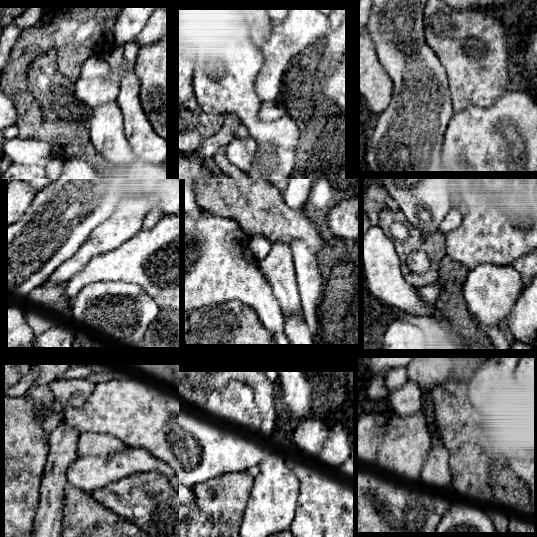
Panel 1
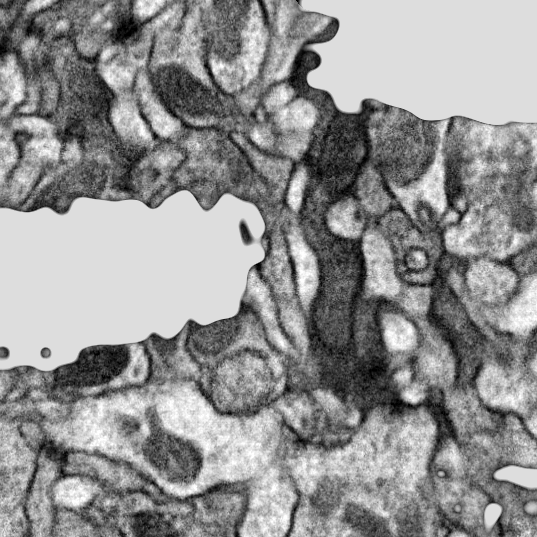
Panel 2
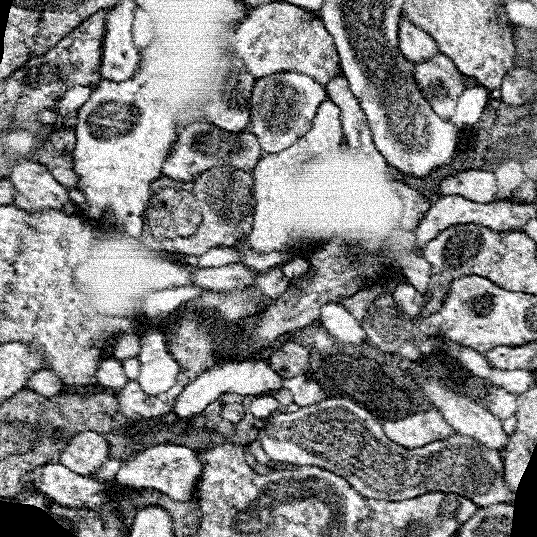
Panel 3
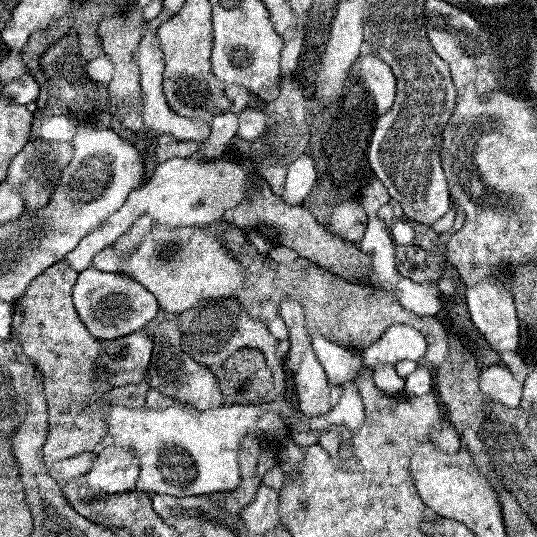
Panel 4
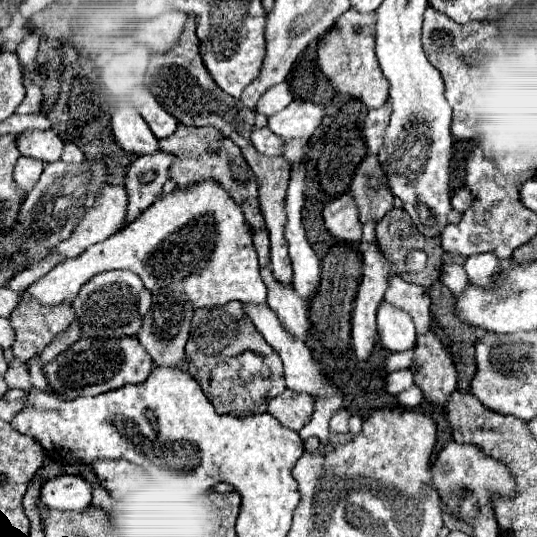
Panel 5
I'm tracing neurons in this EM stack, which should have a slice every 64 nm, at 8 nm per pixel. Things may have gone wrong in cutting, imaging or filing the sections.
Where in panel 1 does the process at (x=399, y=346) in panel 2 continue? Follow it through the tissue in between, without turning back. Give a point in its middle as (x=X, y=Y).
(x=402, y=343)

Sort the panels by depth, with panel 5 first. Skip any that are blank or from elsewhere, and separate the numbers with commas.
5, 2, 1, 3, 4

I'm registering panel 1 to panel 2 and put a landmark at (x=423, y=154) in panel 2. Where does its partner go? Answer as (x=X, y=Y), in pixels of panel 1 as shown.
(x=421, y=156)

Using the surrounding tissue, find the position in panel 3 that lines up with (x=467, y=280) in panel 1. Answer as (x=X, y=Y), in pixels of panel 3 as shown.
(x=198, y=452)

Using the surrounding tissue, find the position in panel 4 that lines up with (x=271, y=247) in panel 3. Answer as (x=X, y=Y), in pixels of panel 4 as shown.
(x=247, y=273)

